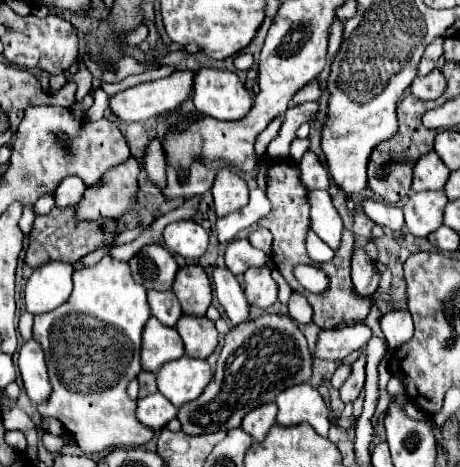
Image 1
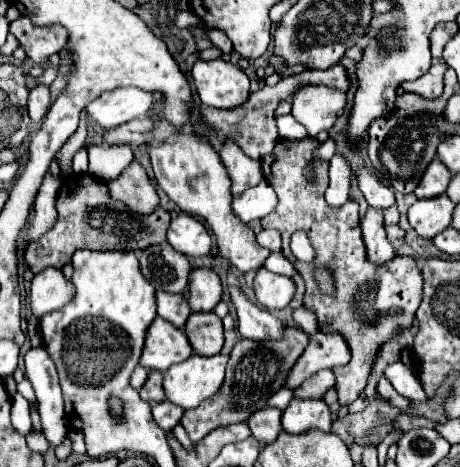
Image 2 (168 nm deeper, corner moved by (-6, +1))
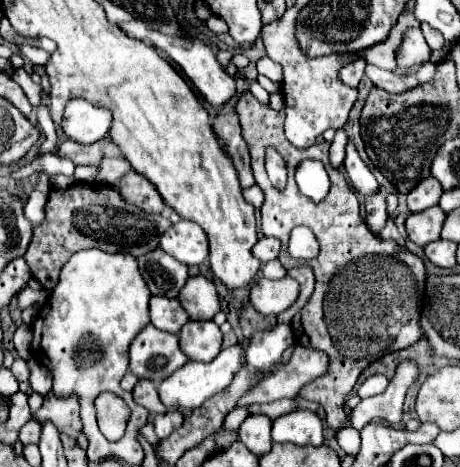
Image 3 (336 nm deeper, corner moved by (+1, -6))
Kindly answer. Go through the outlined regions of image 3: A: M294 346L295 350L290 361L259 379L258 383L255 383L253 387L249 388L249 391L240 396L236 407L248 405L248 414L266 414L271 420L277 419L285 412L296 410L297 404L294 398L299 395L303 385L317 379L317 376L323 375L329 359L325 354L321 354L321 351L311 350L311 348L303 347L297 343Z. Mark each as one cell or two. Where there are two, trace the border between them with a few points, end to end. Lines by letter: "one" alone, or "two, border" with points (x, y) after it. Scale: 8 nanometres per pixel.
A: two, border (293, 400), (290, 398), (280, 398), (269, 402), (253, 402), (248, 405)

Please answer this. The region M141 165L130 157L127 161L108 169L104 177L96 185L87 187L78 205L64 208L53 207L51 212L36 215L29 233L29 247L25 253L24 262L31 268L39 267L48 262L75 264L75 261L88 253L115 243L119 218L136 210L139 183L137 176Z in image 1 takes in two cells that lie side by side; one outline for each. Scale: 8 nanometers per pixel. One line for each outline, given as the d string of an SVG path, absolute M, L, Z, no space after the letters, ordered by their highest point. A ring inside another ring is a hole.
M130 157L127 161L108 169L96 185L87 187L77 205L78 220L110 217L119 220L123 215L136 210L139 183L137 176L141 165Z
M76 204L64 208L55 206L49 213L36 215L28 236L29 247L24 256L26 265L36 268L48 262L75 264L75 261L85 257L88 253L115 243L118 220L110 217L78 220L76 210Z

